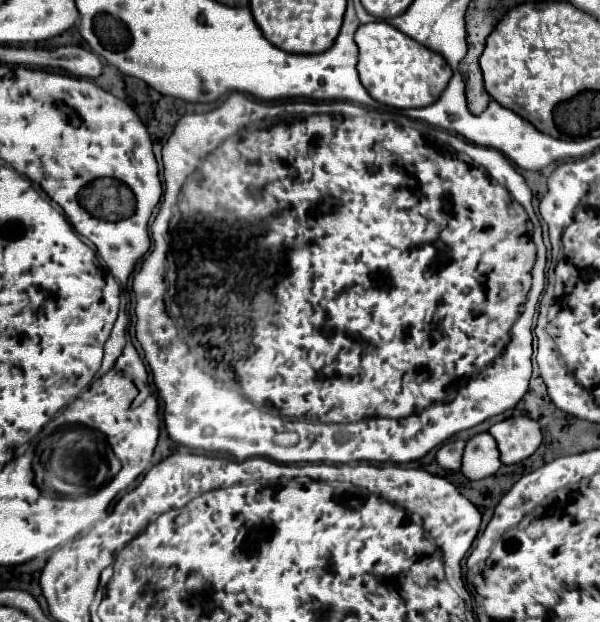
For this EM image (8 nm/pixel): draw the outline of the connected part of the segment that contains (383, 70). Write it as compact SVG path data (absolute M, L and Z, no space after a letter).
M383 20L361 24L355 32L355 44L359 48L357 72L361 84L371 98L391 108L407 110L429 106L441 96L451 78L451 68L441 54L425 48Z

